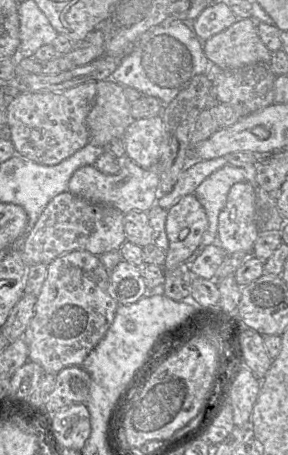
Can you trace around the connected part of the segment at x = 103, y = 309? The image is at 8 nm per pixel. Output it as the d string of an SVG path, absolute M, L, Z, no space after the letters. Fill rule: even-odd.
M72 251L48 265L47 277L35 305L35 313L23 338L29 347L29 360L39 364L45 373L57 374L65 367L82 365L90 351L111 326L118 302L109 294L110 272L99 256L88 251Z

